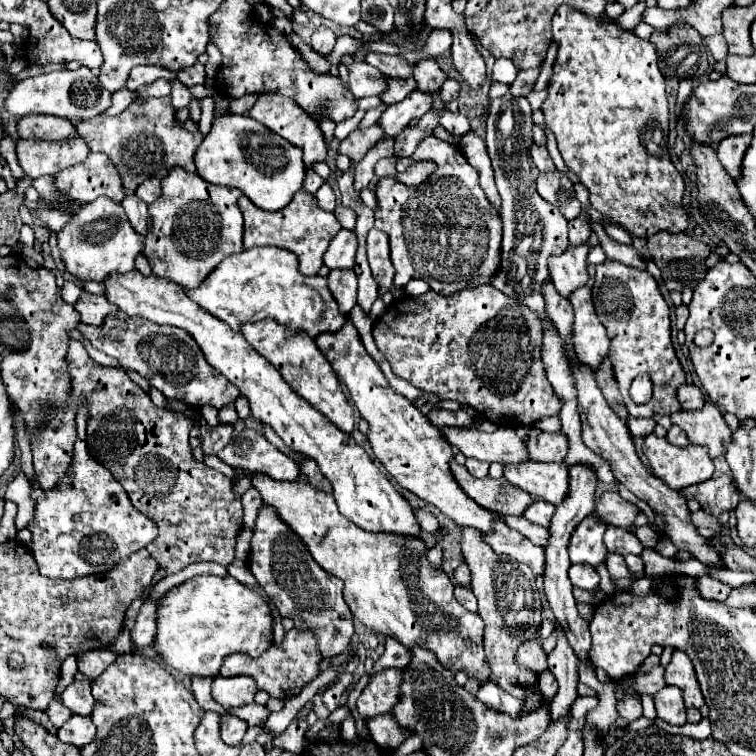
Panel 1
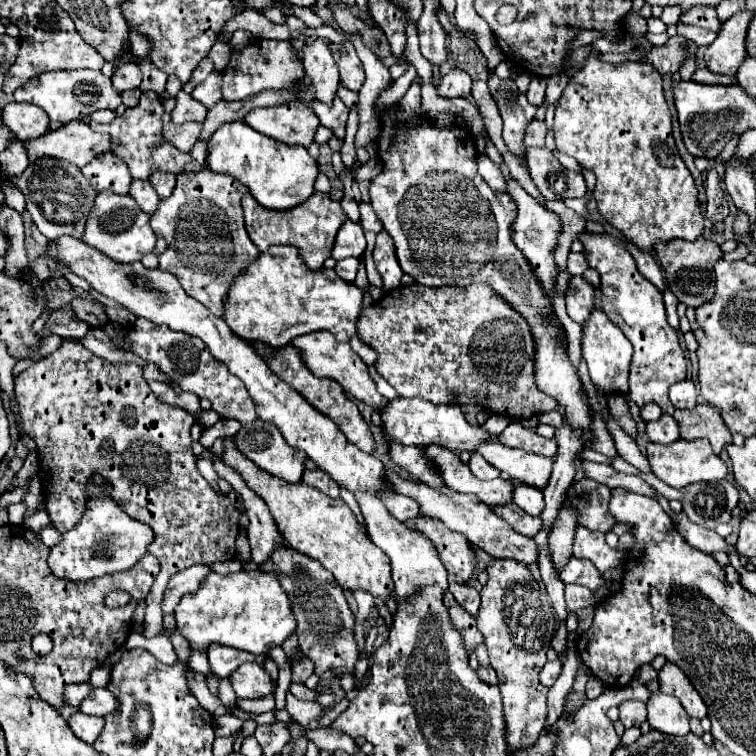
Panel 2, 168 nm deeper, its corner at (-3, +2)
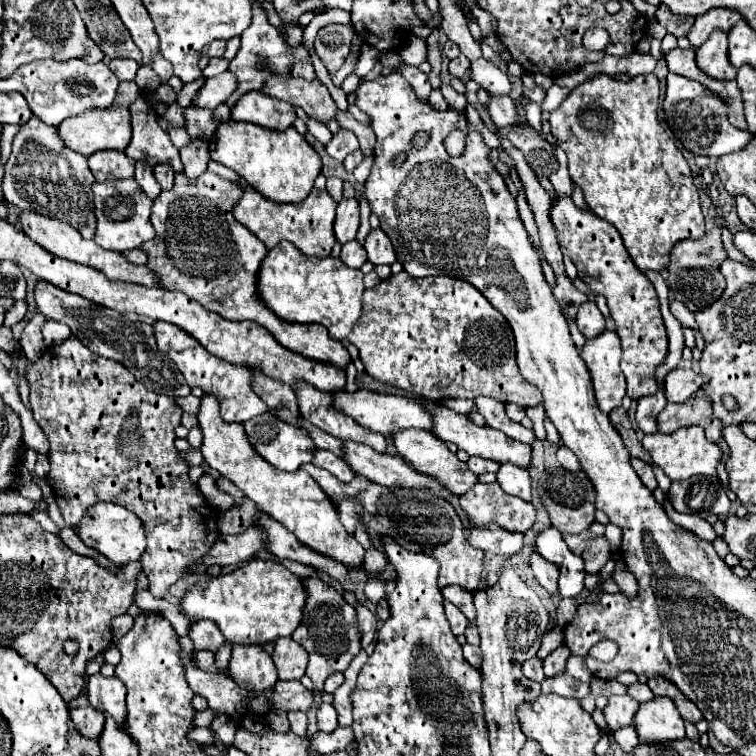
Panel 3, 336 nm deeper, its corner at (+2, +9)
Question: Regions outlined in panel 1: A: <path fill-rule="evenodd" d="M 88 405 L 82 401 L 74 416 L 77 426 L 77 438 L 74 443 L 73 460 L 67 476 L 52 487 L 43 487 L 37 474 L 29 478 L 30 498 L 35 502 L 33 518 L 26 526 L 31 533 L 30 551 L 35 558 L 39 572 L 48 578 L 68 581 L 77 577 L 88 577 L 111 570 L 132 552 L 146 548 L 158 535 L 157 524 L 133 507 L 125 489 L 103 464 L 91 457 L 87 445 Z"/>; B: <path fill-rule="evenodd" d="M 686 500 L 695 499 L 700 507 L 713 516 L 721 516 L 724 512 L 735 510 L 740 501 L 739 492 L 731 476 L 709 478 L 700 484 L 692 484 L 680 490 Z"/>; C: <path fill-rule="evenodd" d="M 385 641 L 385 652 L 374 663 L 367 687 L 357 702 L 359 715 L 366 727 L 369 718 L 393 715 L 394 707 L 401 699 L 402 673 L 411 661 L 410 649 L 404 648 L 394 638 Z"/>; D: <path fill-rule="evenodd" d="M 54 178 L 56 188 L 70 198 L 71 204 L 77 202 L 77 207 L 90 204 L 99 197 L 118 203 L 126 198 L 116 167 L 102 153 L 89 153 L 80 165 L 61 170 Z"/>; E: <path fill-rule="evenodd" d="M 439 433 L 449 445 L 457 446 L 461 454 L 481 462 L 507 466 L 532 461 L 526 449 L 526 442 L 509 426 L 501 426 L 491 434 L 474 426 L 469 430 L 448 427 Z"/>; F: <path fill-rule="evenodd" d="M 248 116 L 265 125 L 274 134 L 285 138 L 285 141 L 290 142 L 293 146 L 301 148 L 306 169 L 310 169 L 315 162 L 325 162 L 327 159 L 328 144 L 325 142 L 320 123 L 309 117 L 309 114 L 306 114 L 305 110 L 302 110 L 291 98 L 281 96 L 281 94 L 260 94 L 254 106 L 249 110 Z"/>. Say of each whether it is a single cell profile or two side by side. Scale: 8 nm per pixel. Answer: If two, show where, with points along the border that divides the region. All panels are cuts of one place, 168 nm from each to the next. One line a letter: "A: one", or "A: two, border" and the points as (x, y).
A: one
B: one
C: two, border (403, 669), (387, 666), (370, 675)
D: one
E: one
F: one

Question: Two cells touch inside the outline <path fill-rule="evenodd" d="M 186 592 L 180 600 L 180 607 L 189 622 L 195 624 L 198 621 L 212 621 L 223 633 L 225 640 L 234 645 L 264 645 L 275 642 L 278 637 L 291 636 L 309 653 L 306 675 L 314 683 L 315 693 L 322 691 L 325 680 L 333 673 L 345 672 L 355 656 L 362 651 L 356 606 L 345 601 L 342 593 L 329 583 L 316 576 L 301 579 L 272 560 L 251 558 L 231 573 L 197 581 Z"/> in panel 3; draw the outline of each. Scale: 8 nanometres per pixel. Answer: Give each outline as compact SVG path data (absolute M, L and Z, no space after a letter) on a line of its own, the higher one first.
M255 558L231 573L197 581L186 592L180 607L189 622L212 621L234 645L264 645L278 637L290 637L299 628L306 598L299 576L272 560Z
M316 576L304 578L302 583L306 593L302 619L291 637L309 653L306 675L314 683L316 693L322 691L325 680L333 673L347 670L351 661L362 651L362 646L356 606L350 605L341 592Z

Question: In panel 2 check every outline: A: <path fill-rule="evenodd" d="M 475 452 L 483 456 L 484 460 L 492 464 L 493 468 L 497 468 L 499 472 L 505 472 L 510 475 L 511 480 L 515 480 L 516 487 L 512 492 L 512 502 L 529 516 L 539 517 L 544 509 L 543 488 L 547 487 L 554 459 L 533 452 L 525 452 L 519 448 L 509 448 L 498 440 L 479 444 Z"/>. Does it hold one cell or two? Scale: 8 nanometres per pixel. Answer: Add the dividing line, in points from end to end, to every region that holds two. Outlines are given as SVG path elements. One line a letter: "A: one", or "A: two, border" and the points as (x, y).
A: two, border (516, 483), (526, 483), (529, 486), (538, 487), (542, 491)

